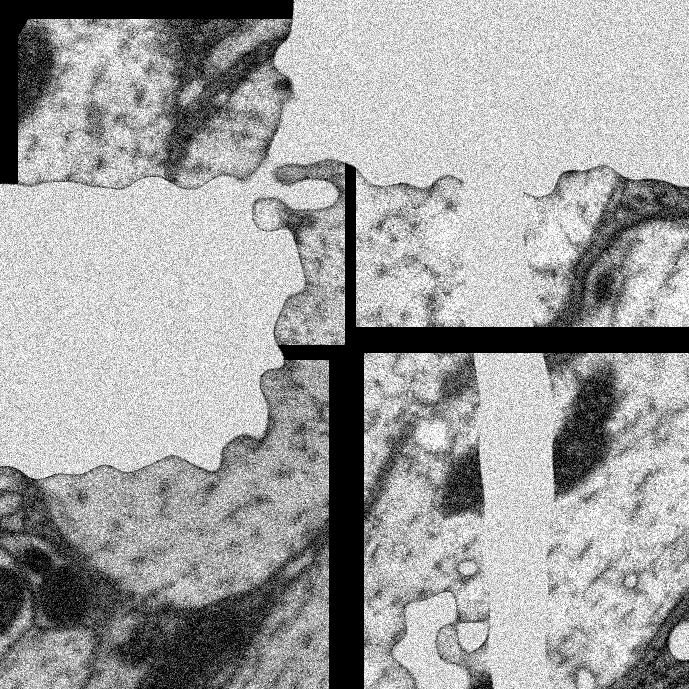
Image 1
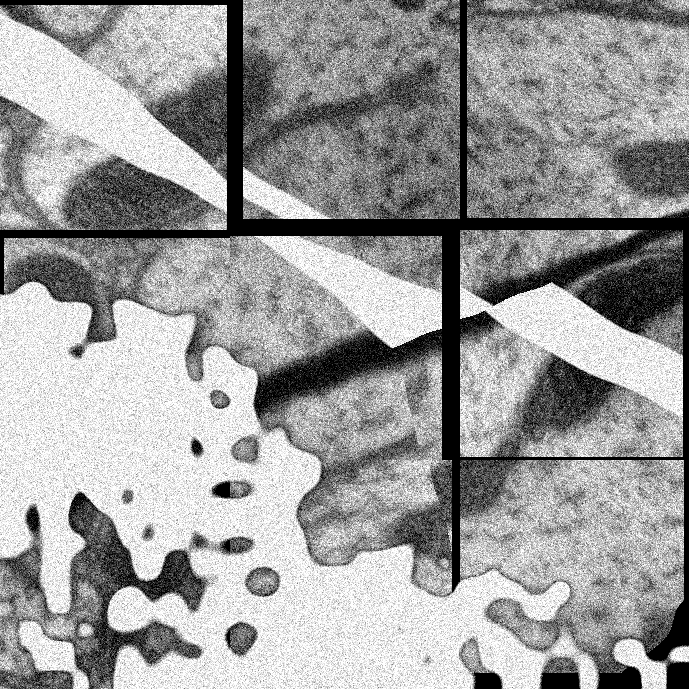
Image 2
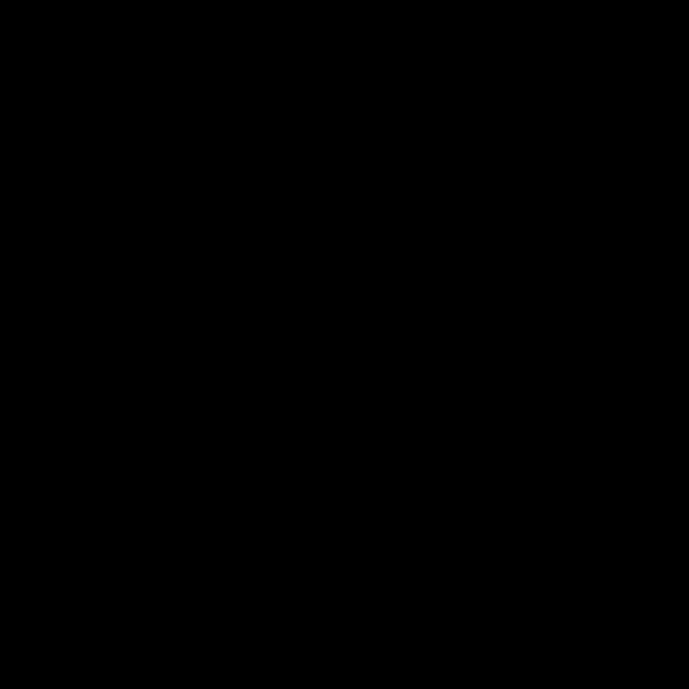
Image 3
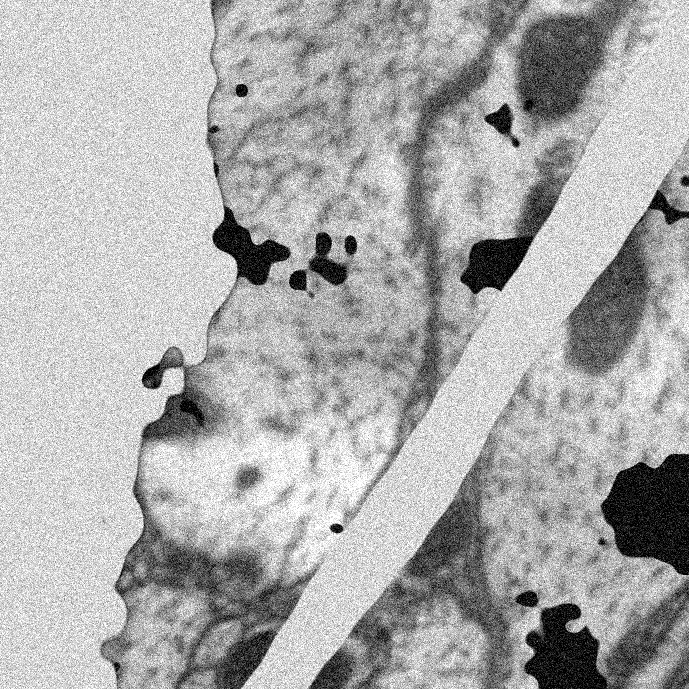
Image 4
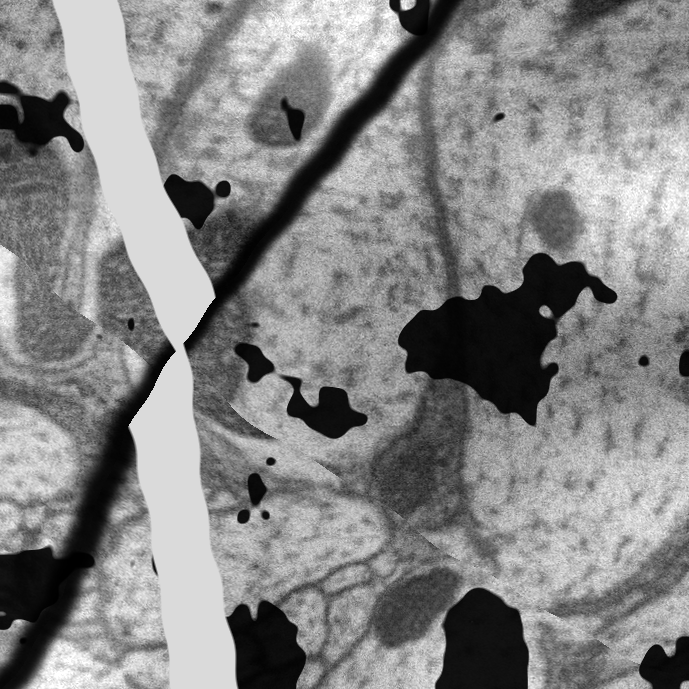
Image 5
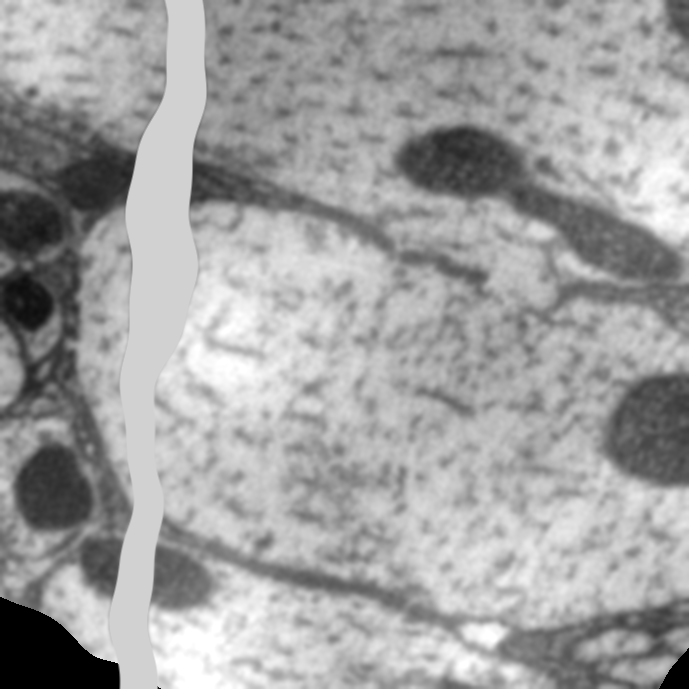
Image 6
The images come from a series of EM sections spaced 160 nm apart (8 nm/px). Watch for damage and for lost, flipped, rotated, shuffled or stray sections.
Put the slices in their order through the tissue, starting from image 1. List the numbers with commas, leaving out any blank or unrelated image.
1, 6, 2, 4, 5

